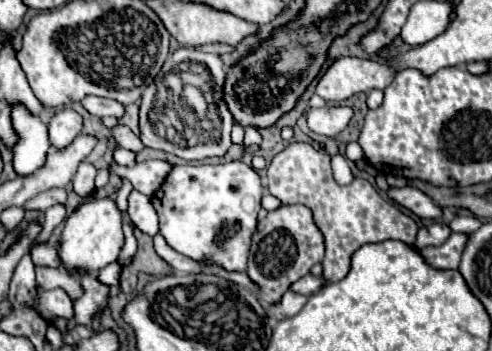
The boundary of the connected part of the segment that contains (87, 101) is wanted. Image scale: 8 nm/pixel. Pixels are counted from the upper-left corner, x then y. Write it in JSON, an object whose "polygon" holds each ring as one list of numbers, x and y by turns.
{"polygon":[[86,96,86,98,82,98,82,106,92,116,98,116,98,118,104,118,104,116,122,118,124,116,124,106,120,102,114,102,114,100,108,100,108,98,100,98,100,96]]}

